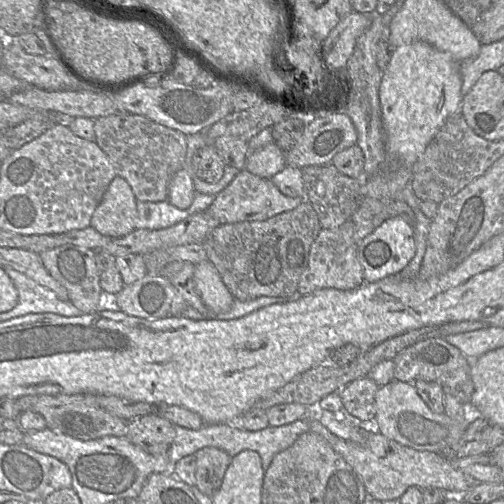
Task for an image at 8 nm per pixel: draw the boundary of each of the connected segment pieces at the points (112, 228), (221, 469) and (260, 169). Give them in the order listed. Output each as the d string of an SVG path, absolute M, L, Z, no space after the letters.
M116 175L95 209L90 226L100 234L119 238L137 229L137 199L128 182Z
M205 447L195 453L196 486L203 494L212 497L221 487L232 457L216 447Z
M274 142L251 153L245 163L245 170L268 179L285 167L285 153Z

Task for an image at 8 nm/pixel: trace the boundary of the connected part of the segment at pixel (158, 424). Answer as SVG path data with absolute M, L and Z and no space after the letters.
M155 413L127 421L126 438L152 455L166 454L175 436L175 425Z

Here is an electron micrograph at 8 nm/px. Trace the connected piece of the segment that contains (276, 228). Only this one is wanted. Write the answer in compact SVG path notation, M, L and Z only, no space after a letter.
M303 201L295 209L277 214L264 221L222 224L213 229L202 245L209 260L234 298L249 301L262 296L290 296L298 290L300 277L307 267L310 249L322 230L314 207Z

